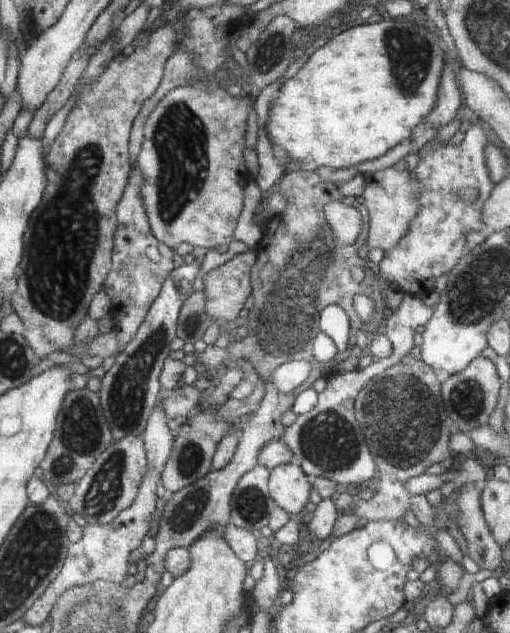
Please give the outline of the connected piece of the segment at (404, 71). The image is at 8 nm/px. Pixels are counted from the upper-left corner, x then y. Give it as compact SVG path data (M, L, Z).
M392 18L392 21L380 21L374 25L355 26L332 37L328 43L316 50L302 67L287 78L274 96L274 101L270 102L270 114L265 129L271 143L281 147L289 155L290 160L302 161L305 164L314 161L318 166L324 165L324 167L340 170L356 166L363 161L378 159L380 155L390 151L396 143L400 143L402 139L408 139L412 133L412 127L416 127L424 115L429 115L430 110L437 103L437 91L440 88L439 83L444 65L444 51L440 47L440 39L434 35L434 32L436 29L431 24L420 27L416 23L402 21L401 18Z

